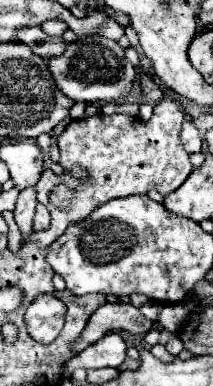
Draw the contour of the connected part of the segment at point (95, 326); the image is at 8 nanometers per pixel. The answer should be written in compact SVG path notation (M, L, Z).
M116 302L116 304L102 304L88 320L84 332L80 334L80 340L76 342L76 352L82 352L86 346L94 344L96 340L100 340L102 336L110 334L110 332L130 332L130 334L138 334L144 336L148 330L154 328L154 322L144 318L140 314L138 308L134 308L128 302Z

